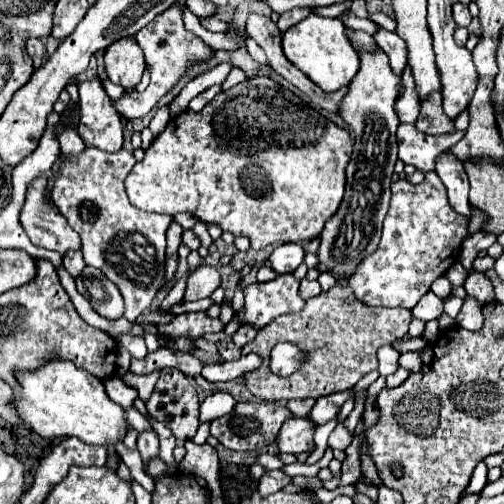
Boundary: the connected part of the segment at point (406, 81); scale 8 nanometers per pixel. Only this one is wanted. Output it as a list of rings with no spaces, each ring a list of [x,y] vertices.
[[[409,67],[401,75],[401,83],[405,85],[405,91],[399,95],[399,99],[395,103],[395,111],[401,121],[415,121],[419,117],[421,103],[419,103],[419,97],[415,95],[415,85],[413,85],[413,77],[411,77]]]

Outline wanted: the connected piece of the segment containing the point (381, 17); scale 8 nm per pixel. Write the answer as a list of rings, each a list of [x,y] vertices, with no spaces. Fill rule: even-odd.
[[[375,13],[370,16],[370,19],[379,27],[384,28],[388,31],[395,31],[396,29],[396,21],[392,17],[383,13]]]

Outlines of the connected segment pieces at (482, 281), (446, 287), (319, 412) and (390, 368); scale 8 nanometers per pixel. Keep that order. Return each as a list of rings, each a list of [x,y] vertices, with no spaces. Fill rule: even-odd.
[[[471,271],[469,277],[467,277],[467,281],[465,281],[465,291],[467,291],[471,297],[475,297],[481,305],[495,301],[493,285],[491,285],[491,281],[489,281],[483,273]]]
[[[442,276],[433,282],[431,285],[431,290],[439,297],[444,298],[451,292],[451,283],[446,276]]]
[[[343,391],[343,393],[335,393],[335,395],[327,395],[327,397],[317,399],[313,411],[309,413],[309,419],[315,421],[315,425],[323,425],[323,423],[335,419],[341,405],[345,405],[347,399],[355,399],[355,393],[353,391]]]
[[[385,345],[385,347],[379,349],[377,355],[379,355],[379,359],[383,359],[383,367],[379,369],[379,375],[387,377],[387,375],[391,375],[391,373],[395,373],[399,369],[399,357],[401,357],[401,353],[395,347]]]

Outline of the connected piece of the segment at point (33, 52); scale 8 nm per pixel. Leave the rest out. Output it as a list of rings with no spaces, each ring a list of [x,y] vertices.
[[[29,39],[27,41],[27,53],[33,59],[33,65],[39,67],[41,61],[45,59],[45,43],[43,43],[43,39]]]

